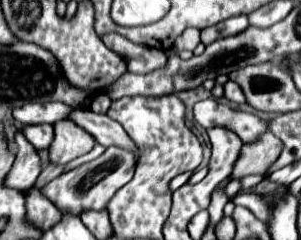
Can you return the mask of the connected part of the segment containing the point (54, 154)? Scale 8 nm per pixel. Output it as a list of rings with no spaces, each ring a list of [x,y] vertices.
[[[68,119],[54,123],[54,141],[48,149],[50,161],[56,165],[66,165],[68,161],[88,153],[94,147],[94,139],[82,131],[76,123],[70,123]]]

